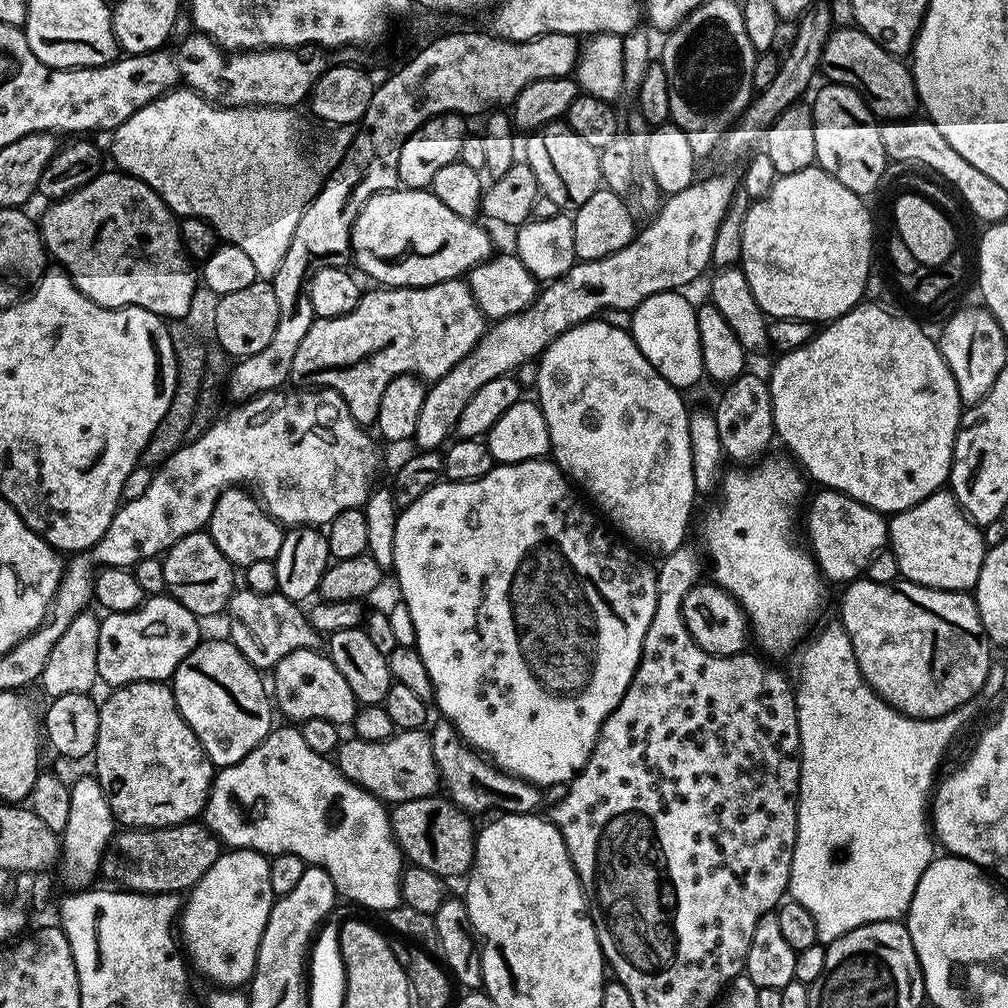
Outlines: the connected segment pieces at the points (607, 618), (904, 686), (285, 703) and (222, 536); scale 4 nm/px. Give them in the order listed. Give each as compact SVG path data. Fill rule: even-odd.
M551 459L496 464L490 474L477 480L437 482L426 490L426 494L402 509L397 515L394 530L392 568L400 583L399 599L410 610L416 635L414 647L426 666L426 674L430 674L434 704L440 707L439 715L452 723L469 748L479 752L501 772L537 786L567 785L586 766L604 719L618 706L630 686L656 605L656 568L648 565L643 560L645 557L633 551L627 543L619 544L614 537L608 536L609 529L596 521L597 513L581 499L578 492L576 497L575 491L573 481Z
M861 578L853 580L841 592L844 593L840 596L839 623L848 633L854 658L858 658L866 682L890 707L915 720L933 720L950 714L950 710L978 694L982 682L986 682L994 653L984 633L976 601L968 592L927 588L903 578L893 584Z
M307 648L294 650L276 663L270 676L274 704L289 716L289 721L303 722L310 718L326 718L338 726L351 725L356 716L357 703L346 678L338 674L338 666L323 651ZM273 675L273 676L272 676ZM272 676L272 680L271 680ZM276 691L276 692L275 692Z
M240 486L230 487L221 494L210 514L206 531L214 546L218 546L225 558L240 570L249 568L254 562L275 561L278 550L282 550L285 534L280 521L269 514L251 491Z

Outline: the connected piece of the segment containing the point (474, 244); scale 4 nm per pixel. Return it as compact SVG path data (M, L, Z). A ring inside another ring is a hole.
M397 186L393 192L374 194L362 206L352 227L351 259L377 285L389 288L425 288L463 277L474 266L493 255L492 240L475 219L467 220L450 210L431 190Z

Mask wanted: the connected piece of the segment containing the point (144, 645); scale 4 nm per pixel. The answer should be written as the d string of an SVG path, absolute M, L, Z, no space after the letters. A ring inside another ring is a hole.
M167 594L148 596L139 608L132 612L109 612L100 620L98 630L98 674L99 683L109 684L109 689L115 690L124 684L133 684L143 680L167 681L175 676L176 668L188 655L201 643L201 621L191 612L186 610L177 600Z

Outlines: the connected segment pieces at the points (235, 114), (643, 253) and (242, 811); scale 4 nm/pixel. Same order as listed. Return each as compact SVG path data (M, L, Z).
M183 86L174 88L170 92L165 92L154 102L142 106L138 114L130 114L122 126L118 126L111 133L112 136L112 156L116 159L115 167L121 172L128 173L129 176L138 178L146 182L164 200L164 204L177 217L183 218L193 216L202 218L211 228L216 231L217 237L223 243L233 244L242 248L243 253L247 253L257 271L259 279L271 281L274 274L278 274L278 266L282 266L282 258L286 258L286 250L290 250L290 238L294 238L294 230L298 227L298 218L306 210L306 206L318 194L318 190L324 184L324 179L342 162L346 150L352 145L354 135L353 129L348 126L340 126L332 132L320 145L316 152L308 149L308 144L304 141L304 132L300 129L300 120L297 113L291 108L271 108L270 106L246 106L245 108L219 108L216 104L211 104L204 96L199 96L191 88Z
M728 172L706 180L697 179L686 186L686 190L668 196L659 212L645 223L648 225L645 228L643 225L622 250L606 258L579 261L566 274L547 281L537 291L536 301L530 307L485 327L484 337L476 343L472 353L425 391L422 410L418 413L415 447L439 449L455 433L466 402L470 402L486 382L515 373L522 362L537 359L550 342L566 330L608 314L604 312L631 313L643 300L650 298L650 294L687 289L687 284L694 283L710 268L718 226L722 226L722 218L726 218L726 210L737 190L737 177L735 180Z
M273 727L267 738L257 748L250 750L250 754L246 754L246 758L242 758L242 762L220 768L213 775L212 786L208 789L208 801L205 802L202 813L203 823L207 824L208 829L220 839L221 845L227 846L229 849L249 848L255 852L262 852L269 858L278 854L286 854L287 852L298 854L298 858L302 858L305 865L314 868L324 868L326 874L330 874L337 893L343 899L345 896L346 899L353 900L354 903L361 904L364 908L373 908L379 914L388 913L392 908L402 904L400 899L400 873L406 867L406 861L400 847L396 845L396 840L392 837L392 820L389 809L385 807L379 798L370 795L365 788L358 787L354 782L350 782L350 778L343 776L329 757L322 754L314 754L314 750L310 750L310 746L306 746L299 727L288 727L292 728Z

